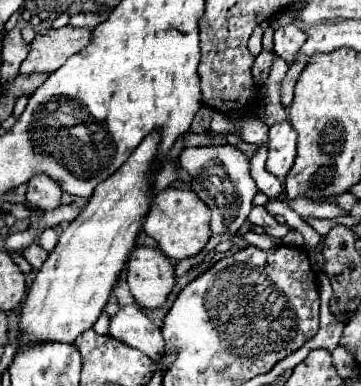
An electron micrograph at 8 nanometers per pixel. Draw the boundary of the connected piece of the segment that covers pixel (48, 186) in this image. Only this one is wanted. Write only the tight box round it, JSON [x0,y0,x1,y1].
[27,175,63,213]

